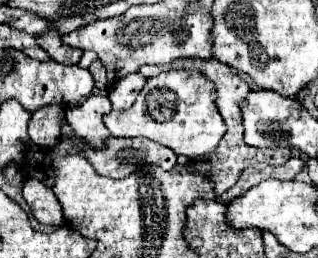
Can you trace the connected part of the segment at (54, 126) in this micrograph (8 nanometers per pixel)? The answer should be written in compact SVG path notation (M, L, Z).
M48 104L32 112L32 118L28 124L30 140L38 146L52 148L60 138L60 130L64 124L64 110L66 108L62 104Z

